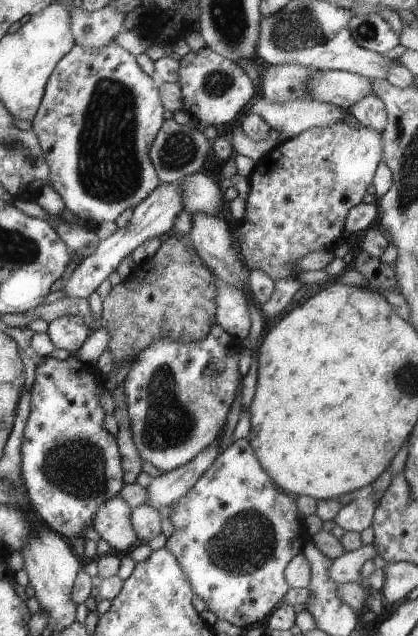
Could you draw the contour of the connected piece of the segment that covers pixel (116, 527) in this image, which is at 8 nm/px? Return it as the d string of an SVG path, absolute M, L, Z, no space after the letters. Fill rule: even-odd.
M119 496L105 502L95 516L92 527L115 552L125 552L128 548L133 548L138 540L131 522L131 514L132 508Z

